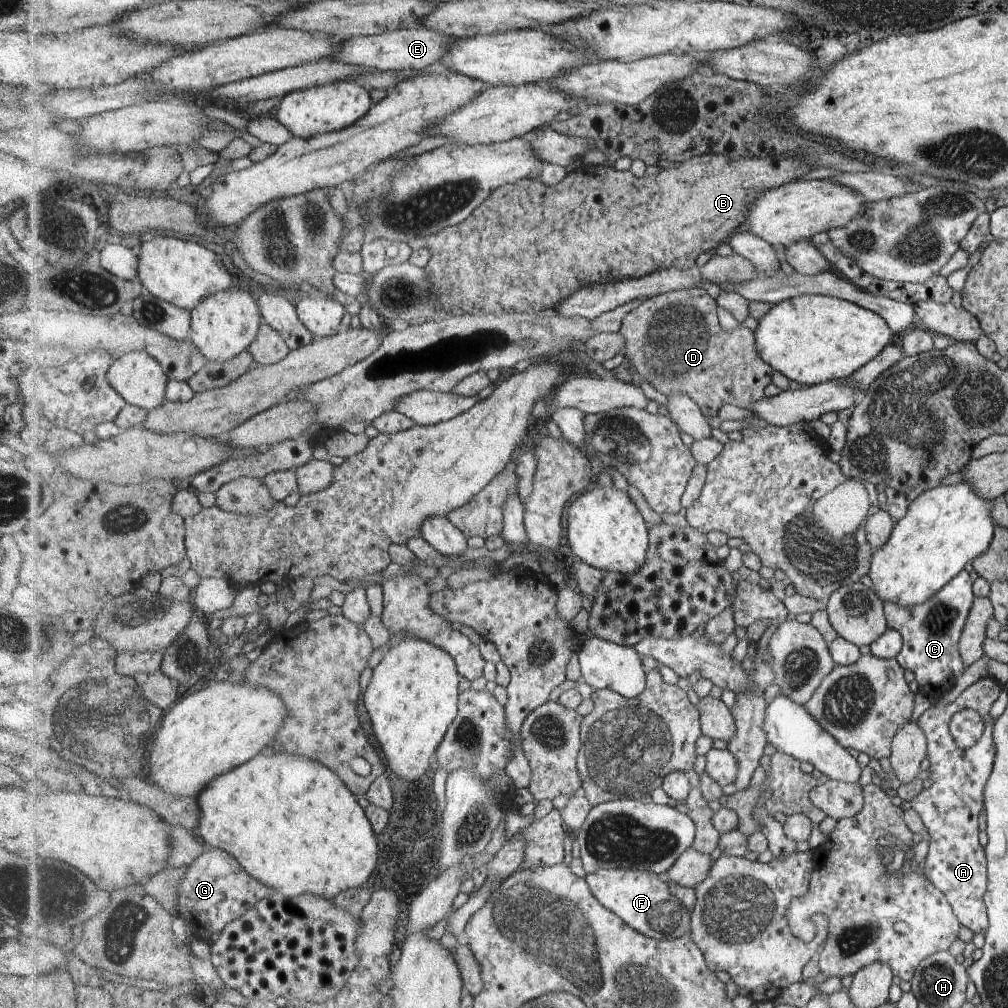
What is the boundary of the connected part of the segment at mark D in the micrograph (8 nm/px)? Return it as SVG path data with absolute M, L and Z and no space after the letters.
M703 287L669 292L650 299L644 299L643 304L631 310L622 321L622 329L620 332L625 338L626 345L624 346L623 355L628 358L627 365L631 368L635 367L641 377L647 379L657 391L664 393L666 396L669 394L677 394L677 390L689 394L695 402L699 403L705 415L717 416L719 408L725 406L725 404L744 408L745 406L749 406L749 402L759 402L761 398L765 396L765 388L771 384L771 378L773 378L773 374L775 374L776 370L772 366L769 366L769 363L766 363L760 354L757 354L755 331L751 331L749 328L745 328L745 326L739 326L737 330L725 330L724 326L720 325L718 310L716 298L713 298Z

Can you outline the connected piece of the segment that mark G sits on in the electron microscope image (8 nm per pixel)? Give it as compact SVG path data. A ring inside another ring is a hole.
M212 848L197 858L182 878L177 914L189 924L189 928L193 928L197 938L212 944L228 924L245 916L271 891L263 882L253 878L232 854Z

